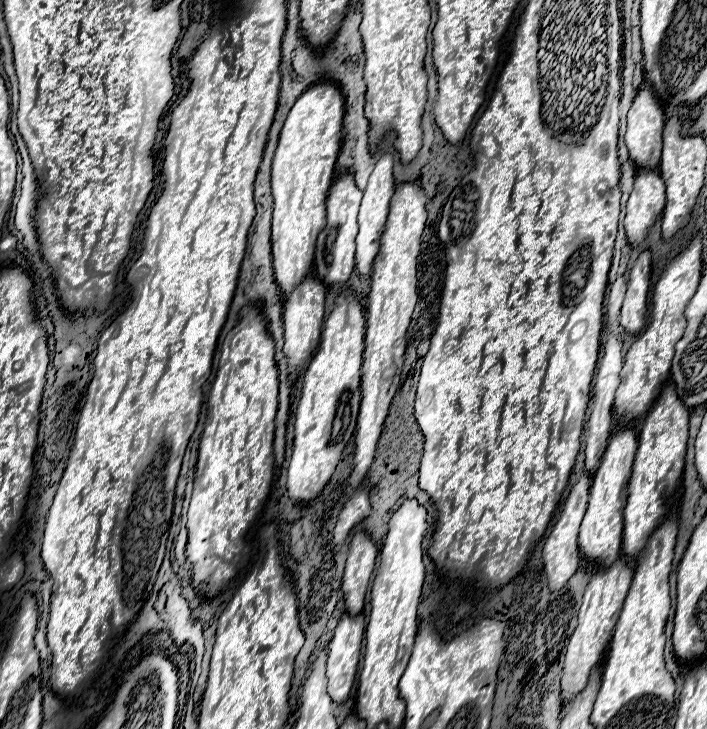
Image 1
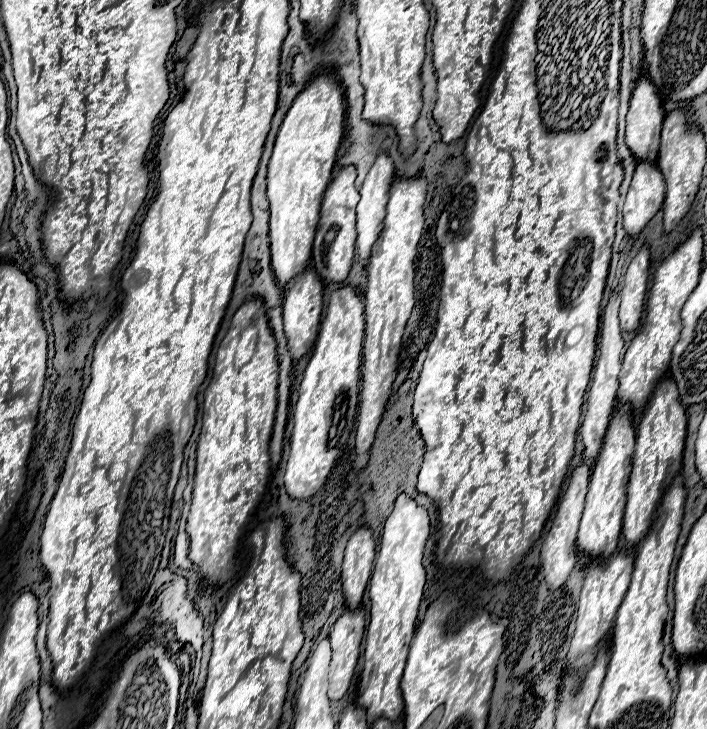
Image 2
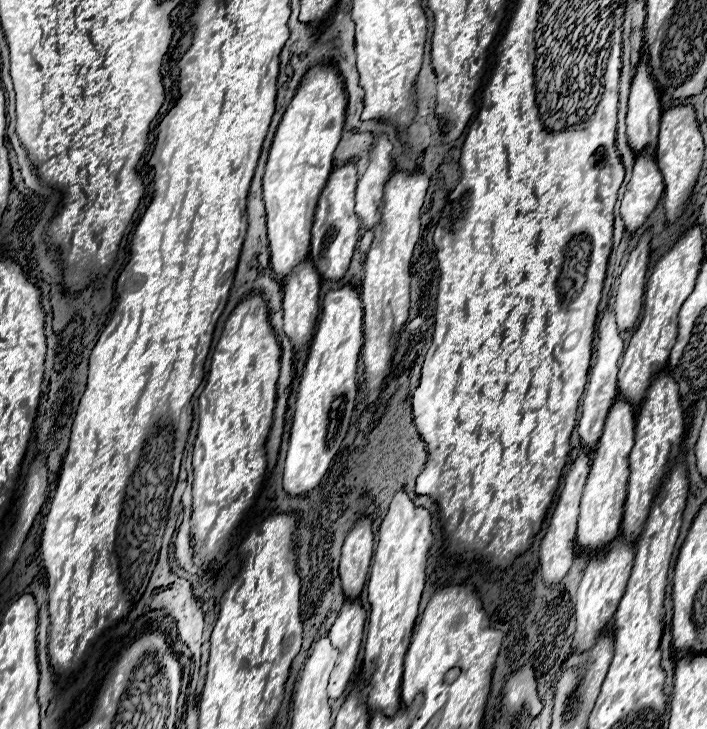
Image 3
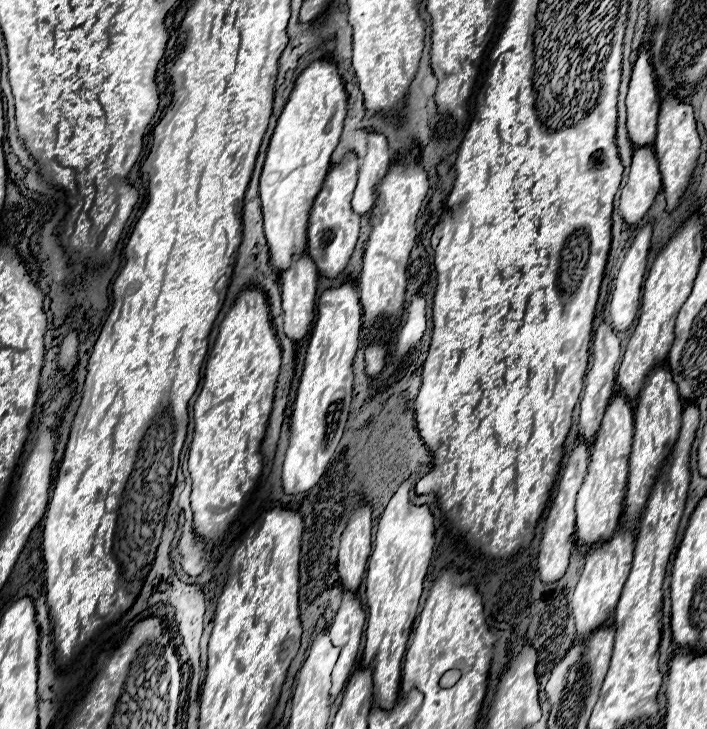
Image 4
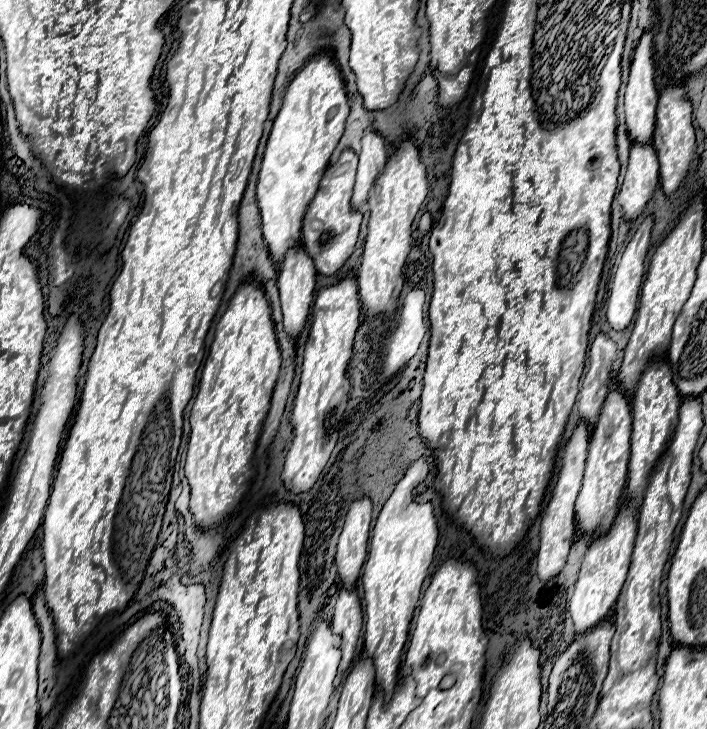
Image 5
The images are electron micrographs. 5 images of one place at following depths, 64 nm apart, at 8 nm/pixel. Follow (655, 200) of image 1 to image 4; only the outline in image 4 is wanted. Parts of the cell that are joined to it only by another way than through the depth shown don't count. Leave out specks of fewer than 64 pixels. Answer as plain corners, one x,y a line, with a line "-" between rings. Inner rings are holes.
648,146
636,148
632,154
628,182
620,194
622,218
630,226
636,226
652,206
660,188
662,188
662,180
660,180
658,160
654,156
654,150

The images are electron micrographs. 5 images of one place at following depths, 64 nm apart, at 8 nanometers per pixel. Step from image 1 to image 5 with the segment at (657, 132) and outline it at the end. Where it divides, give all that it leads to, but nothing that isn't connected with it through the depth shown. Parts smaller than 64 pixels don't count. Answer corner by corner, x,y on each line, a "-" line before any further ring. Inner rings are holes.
646,30
634,50
634,60
630,66
630,78
624,94
624,112
626,112
626,126
628,134
634,142
648,142
654,132
654,114
656,114
656,102
658,102
658,90
654,82
654,60
652,60
652,38
654,34

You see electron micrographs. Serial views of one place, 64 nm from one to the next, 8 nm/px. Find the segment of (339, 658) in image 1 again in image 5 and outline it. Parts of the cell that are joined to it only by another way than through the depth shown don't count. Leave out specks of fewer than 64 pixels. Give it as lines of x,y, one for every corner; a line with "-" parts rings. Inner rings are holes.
340,590
340,596
334,606
332,628
334,628
334,634
342,638
342,662
338,668
338,678
334,682
338,686
342,674
348,670
354,658
358,634
362,628
362,606
360,606
360,598
356,590

